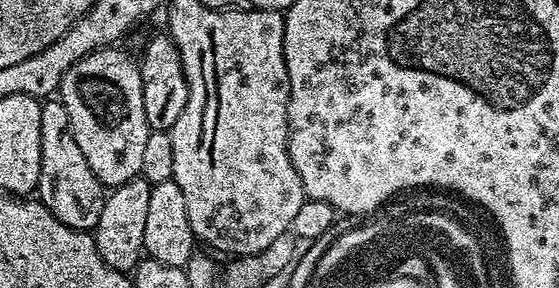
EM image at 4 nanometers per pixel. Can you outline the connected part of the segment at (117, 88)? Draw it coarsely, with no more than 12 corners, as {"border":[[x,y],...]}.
{"border":[[115,46],[57,89],[107,190],[139,176],[149,131],[139,65]]}

